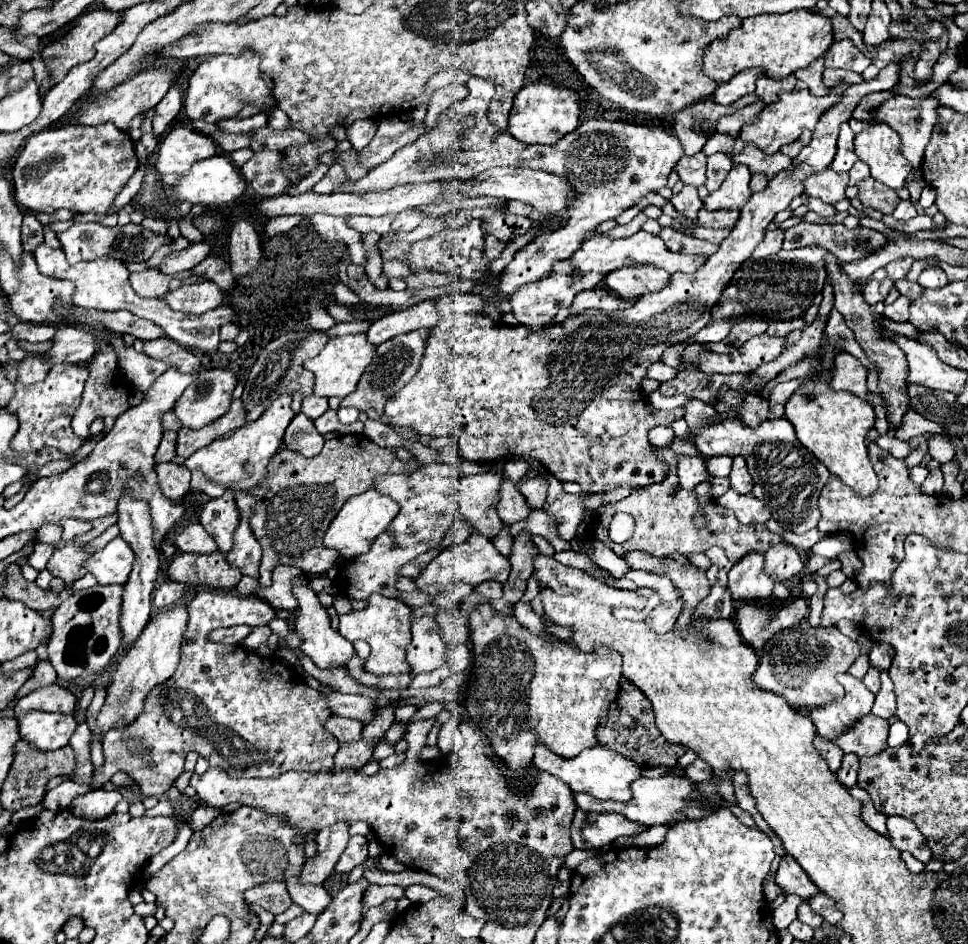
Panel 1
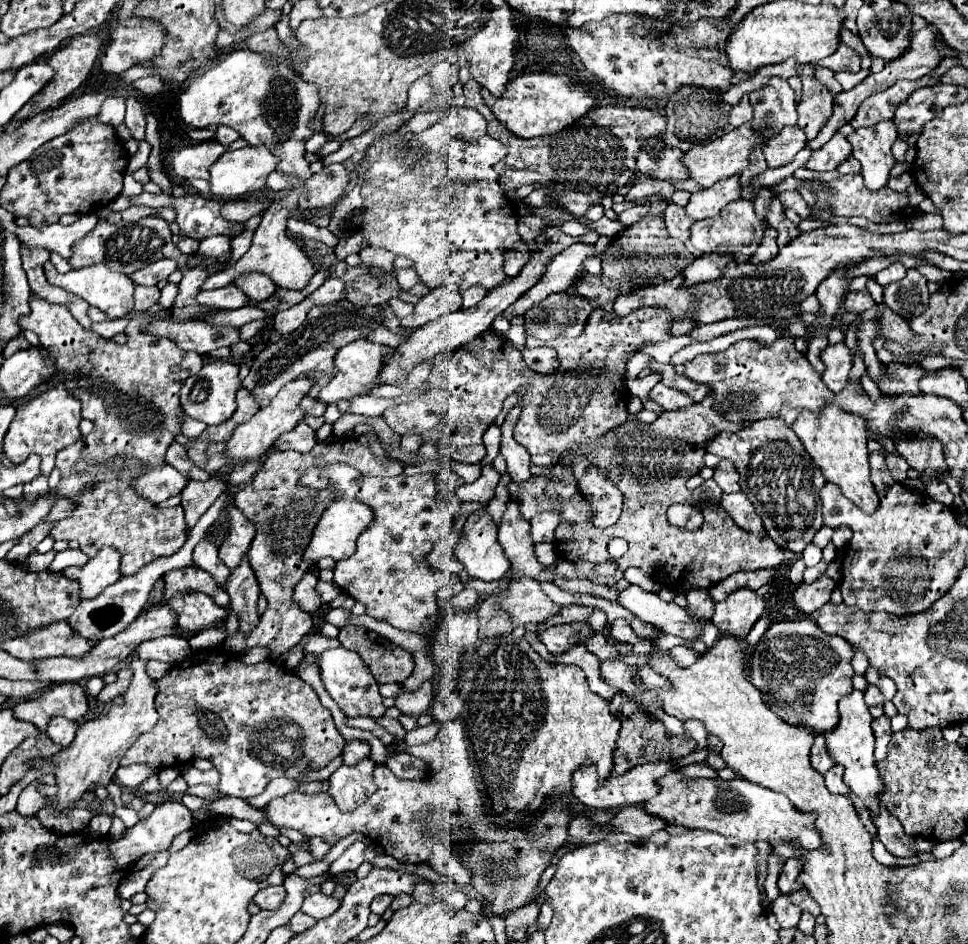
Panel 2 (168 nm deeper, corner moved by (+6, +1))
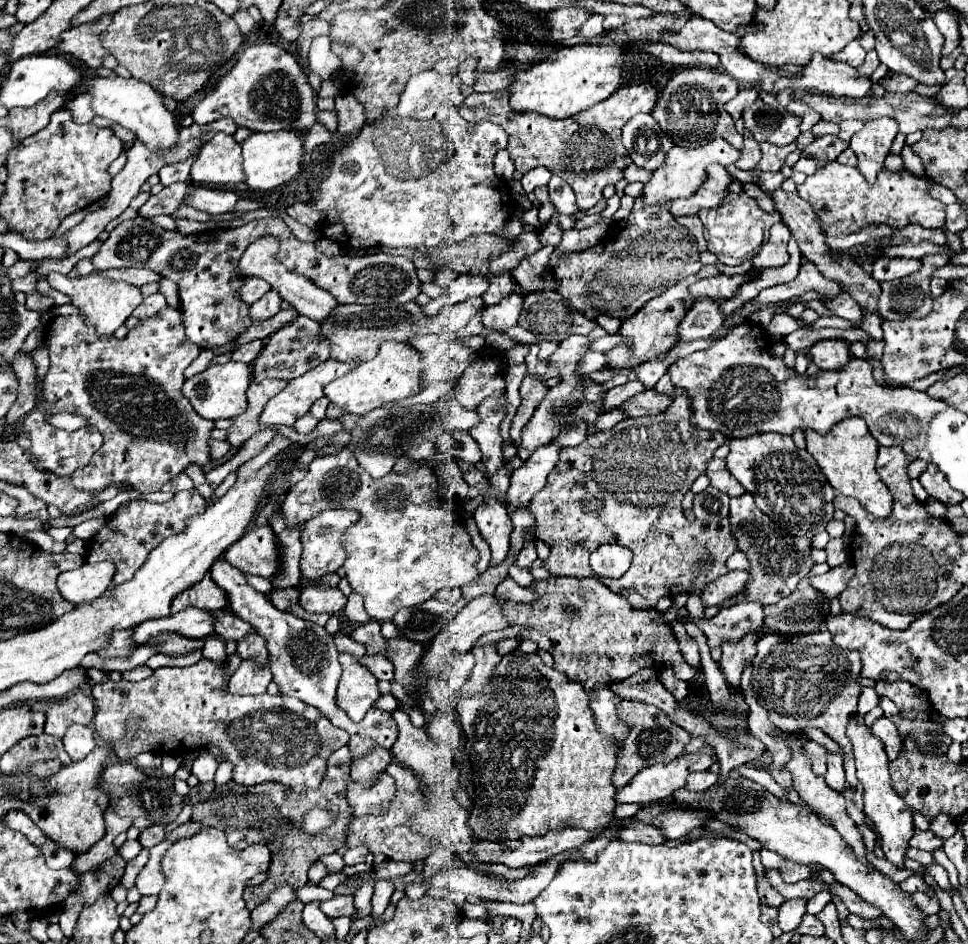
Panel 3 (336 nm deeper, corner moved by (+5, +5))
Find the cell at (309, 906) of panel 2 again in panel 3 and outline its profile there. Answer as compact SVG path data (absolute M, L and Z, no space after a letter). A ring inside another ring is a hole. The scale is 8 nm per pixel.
M333 897L331 901L321 901L321 911L327 917L339 917L339 915L347 915L349 919L357 919L357 909L353 905L353 897Z

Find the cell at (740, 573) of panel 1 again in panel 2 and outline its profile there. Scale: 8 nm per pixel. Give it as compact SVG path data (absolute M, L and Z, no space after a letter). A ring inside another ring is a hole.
M736 589L724 601L714 601L712 623L722 631L744 639L756 619L762 615L766 603L756 591Z

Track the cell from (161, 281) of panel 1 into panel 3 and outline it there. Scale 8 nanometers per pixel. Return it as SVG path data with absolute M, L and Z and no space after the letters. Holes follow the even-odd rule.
M155 293L155 295L149 295L143 299L143 303L133 311L133 315L137 319L147 319L147 317L155 317L155 313L159 313L159 309L163 309L167 303L165 303L165 297L161 293Z

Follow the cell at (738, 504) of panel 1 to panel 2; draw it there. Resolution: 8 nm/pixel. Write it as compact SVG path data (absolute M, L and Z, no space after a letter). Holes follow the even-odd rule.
M742 491L724 493L720 505L744 531L750 531L750 533L756 533L756 535L766 533L764 527L762 527L762 519L756 515L754 507L750 505L750 501L746 499L746 495Z

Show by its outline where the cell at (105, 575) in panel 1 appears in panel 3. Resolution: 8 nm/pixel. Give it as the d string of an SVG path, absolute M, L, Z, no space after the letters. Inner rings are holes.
M101 561L95 565L85 563L79 569L65 571L57 577L57 587L63 599L79 605L83 601L97 599L111 583L115 565L111 561Z

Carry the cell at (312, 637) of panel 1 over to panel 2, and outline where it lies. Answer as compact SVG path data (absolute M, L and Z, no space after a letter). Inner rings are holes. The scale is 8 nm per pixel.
M342 645L336 649L326 649L318 655L318 667L326 691L348 717L360 717L360 715L380 717L386 713L386 707L382 705L382 695L378 693L378 683L372 677L372 673L364 667L358 653L348 651Z

